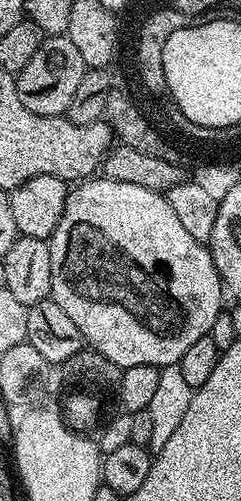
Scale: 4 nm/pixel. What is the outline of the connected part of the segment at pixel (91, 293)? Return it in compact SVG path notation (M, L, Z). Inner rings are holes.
M102 175L76 184L68 192L61 223L57 223L57 227L49 239L49 263L53 266L50 300L55 301L57 307L61 307L61 311L65 311L65 315L69 315L69 319L73 319L77 331L81 331L84 342L90 348L92 345L105 360L119 365L120 370L142 365L162 367L178 364L181 355L185 355L185 351L189 351L189 347L193 347L193 343L197 343L197 339L210 334L213 323L225 309L223 280L219 278L219 272L211 258L210 248L204 242L193 239L193 235L189 235L189 231L185 231L181 219L177 219L173 207L169 207L166 196L163 193L153 192L149 187L137 187L133 183L117 183Z

